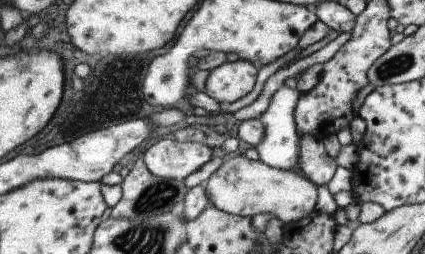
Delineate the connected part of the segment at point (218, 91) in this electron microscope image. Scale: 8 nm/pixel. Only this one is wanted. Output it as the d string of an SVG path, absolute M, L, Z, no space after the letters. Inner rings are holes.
M237 59L234 62L224 61L208 72L203 92L216 103L233 103L254 87L258 68L248 61Z

